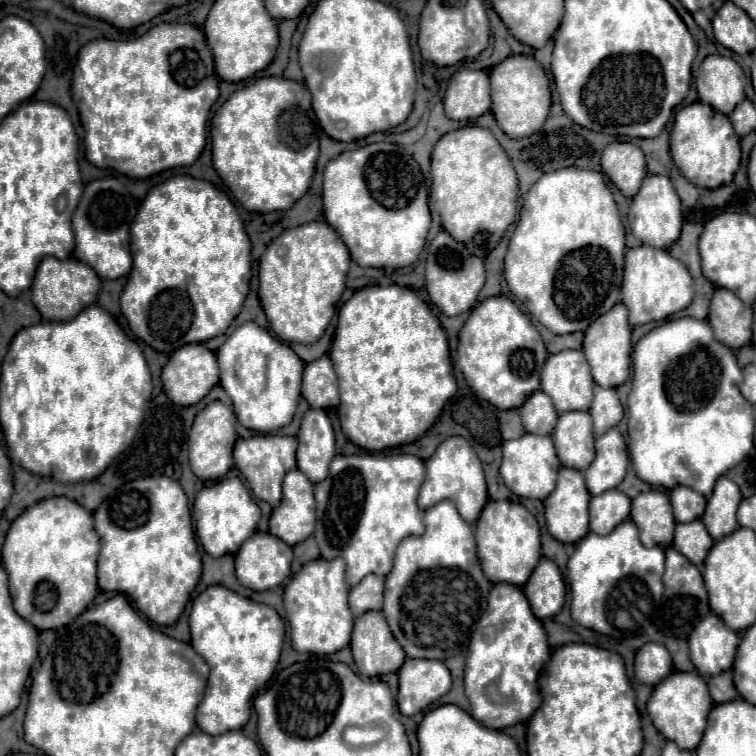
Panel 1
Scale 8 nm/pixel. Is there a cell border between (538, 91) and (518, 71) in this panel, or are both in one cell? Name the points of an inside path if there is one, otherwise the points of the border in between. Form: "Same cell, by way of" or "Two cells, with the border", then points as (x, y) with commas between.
Same cell, by way of (529, 83)

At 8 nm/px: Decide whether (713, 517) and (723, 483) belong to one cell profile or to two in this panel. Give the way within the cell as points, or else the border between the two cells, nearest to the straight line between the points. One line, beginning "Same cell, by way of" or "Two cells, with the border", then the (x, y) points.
Same cell, by way of (714, 511)

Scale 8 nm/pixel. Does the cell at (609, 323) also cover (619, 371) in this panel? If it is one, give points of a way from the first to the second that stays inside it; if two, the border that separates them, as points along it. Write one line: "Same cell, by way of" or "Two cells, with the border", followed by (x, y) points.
Same cell, by way of (620, 361)

